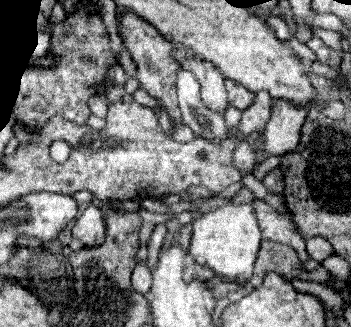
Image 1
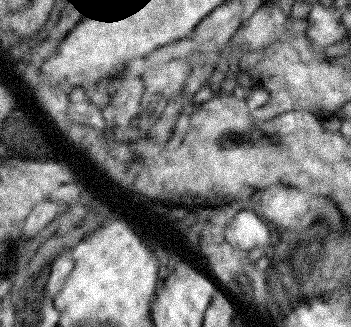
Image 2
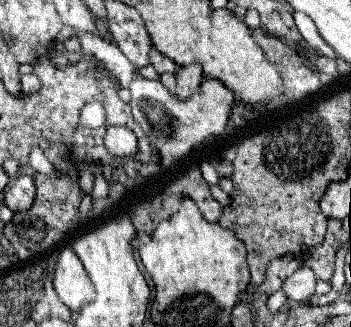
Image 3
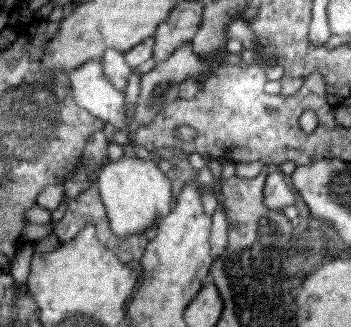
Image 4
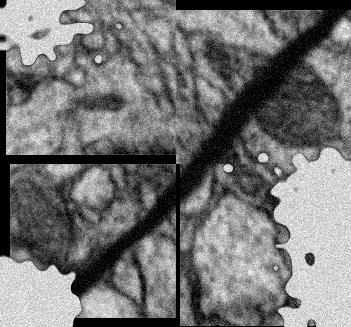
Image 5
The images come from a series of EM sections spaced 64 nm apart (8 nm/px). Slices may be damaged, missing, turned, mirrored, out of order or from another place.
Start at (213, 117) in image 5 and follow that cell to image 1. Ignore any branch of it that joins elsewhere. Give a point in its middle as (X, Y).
(214, 94)

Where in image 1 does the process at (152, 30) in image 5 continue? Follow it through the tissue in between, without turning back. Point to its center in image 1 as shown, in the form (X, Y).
(211, 127)

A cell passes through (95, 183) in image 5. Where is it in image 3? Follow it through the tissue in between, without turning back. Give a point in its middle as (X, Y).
(21, 196)

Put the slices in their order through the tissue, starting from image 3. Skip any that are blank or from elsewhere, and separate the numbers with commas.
3, 4, 1, 2, 5

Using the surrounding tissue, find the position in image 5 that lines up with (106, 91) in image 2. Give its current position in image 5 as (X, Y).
(231, 74)

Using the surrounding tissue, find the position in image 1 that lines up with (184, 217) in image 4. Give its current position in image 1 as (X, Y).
(176, 256)

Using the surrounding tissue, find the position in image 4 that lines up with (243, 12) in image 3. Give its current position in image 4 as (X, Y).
(65, 2)

